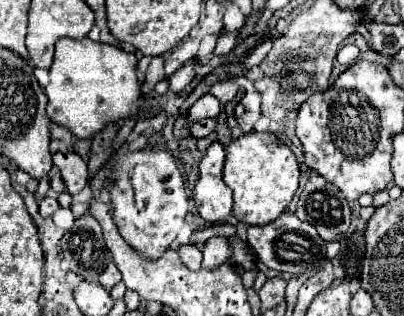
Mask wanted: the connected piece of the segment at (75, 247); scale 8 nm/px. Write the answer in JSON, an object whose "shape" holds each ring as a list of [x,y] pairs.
{"shape":[[[91,214],[75,220],[75,226],[61,238],[61,252],[69,270],[85,280],[97,280],[111,262],[111,252],[105,246],[101,226]]]}

